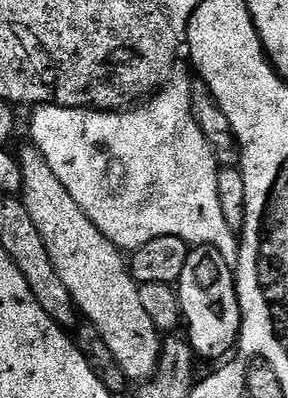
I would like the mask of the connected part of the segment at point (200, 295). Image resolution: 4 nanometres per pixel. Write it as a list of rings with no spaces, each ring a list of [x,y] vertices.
[[[209,246],[189,249],[186,268],[182,268],[178,283],[178,293],[182,322],[185,327],[188,325],[186,337],[193,355],[220,359],[231,355],[232,346],[234,350],[240,337],[240,301],[230,263]]]

